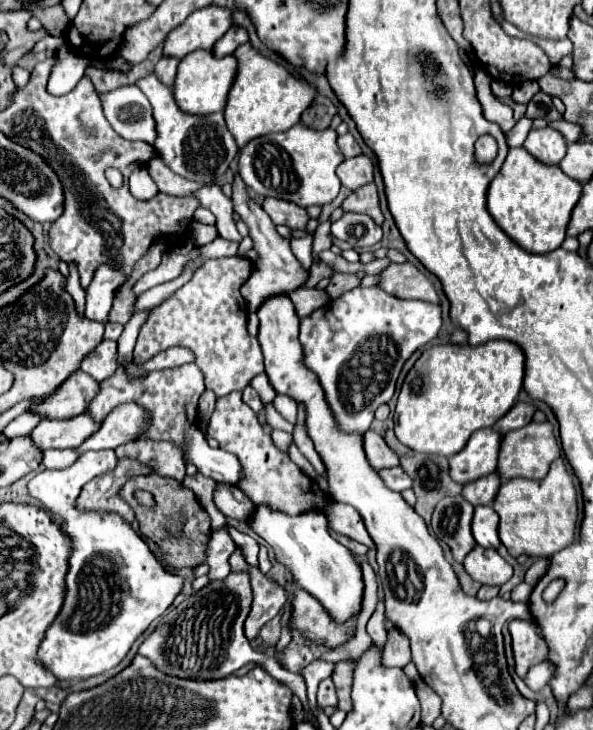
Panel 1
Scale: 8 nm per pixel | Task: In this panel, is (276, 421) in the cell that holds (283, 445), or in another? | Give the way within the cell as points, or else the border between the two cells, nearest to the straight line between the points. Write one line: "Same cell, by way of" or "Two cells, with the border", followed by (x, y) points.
Two cells, with the border (273, 429), (285, 431), (293, 435)

